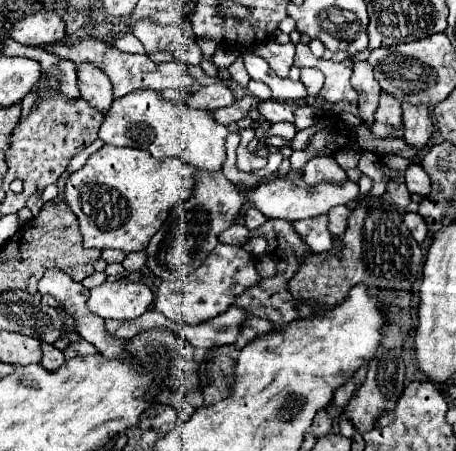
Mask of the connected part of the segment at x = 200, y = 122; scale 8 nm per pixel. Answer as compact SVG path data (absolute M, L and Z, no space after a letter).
M136 89L120 99L116 99L110 111L104 115L100 127L100 139L110 145L140 147L152 157L180 157L192 167L206 171L220 171L226 161L226 137L230 129L220 125L212 111L194 109L178 101L164 99L158 91Z

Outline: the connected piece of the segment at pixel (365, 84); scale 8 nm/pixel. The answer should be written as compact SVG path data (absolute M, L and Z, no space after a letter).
M354 61L352 85L360 93L360 117L370 127L374 123L374 111L378 107L380 83L374 77L374 69L368 61Z

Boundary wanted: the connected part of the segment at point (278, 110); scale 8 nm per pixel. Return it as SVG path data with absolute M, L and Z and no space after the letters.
M264 101L258 105L258 111L262 117L270 123L280 123L280 121L294 121L292 107L288 103L278 103L278 101Z

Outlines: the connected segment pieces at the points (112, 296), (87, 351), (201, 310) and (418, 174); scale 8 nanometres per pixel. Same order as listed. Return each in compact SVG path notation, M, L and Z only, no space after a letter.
M106 281L90 291L88 309L102 319L136 319L152 307L152 291L144 283Z
M80 339L76 343L70 343L64 349L64 355L66 355L66 359L72 359L72 357L88 357L88 355L98 355L98 349L94 345L90 345L88 341Z
M218 243L216 249L206 257L206 261L184 279L162 281L158 287L154 309L164 313L168 319L180 325L196 325L208 321L220 313L224 313L236 297L240 297L246 289L260 283L260 275L254 265L254 255L244 251L240 245Z
M414 163L406 169L406 187L410 193L420 193L424 197L430 193L430 177L422 169L422 165Z

